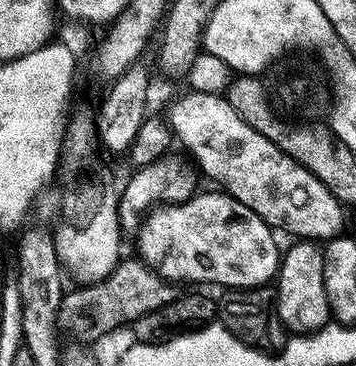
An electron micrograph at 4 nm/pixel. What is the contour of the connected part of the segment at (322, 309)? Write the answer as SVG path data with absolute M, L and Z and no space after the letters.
M294 241L281 256L281 267L276 276L278 316L290 333L318 331L331 322L328 297L324 293L324 257L322 247L314 241Z

